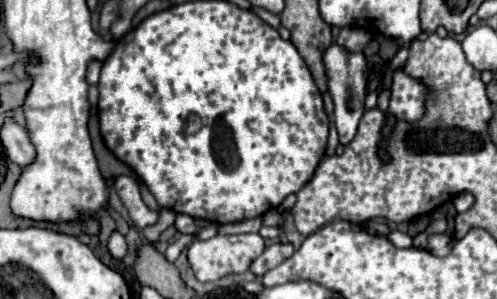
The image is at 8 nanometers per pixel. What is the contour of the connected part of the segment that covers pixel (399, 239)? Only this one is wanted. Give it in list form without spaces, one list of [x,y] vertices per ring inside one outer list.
[[[394,230],[388,236],[388,239],[398,248],[407,248],[412,246],[412,238],[401,231]]]

